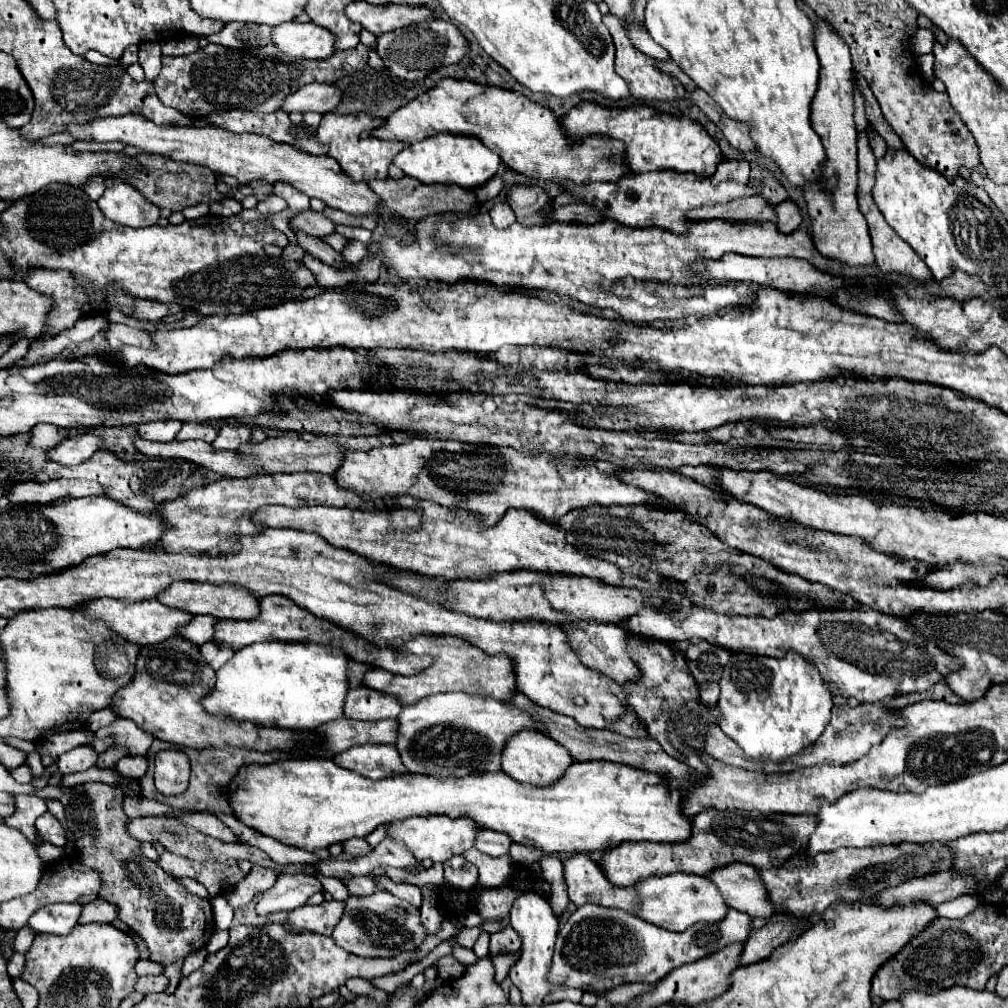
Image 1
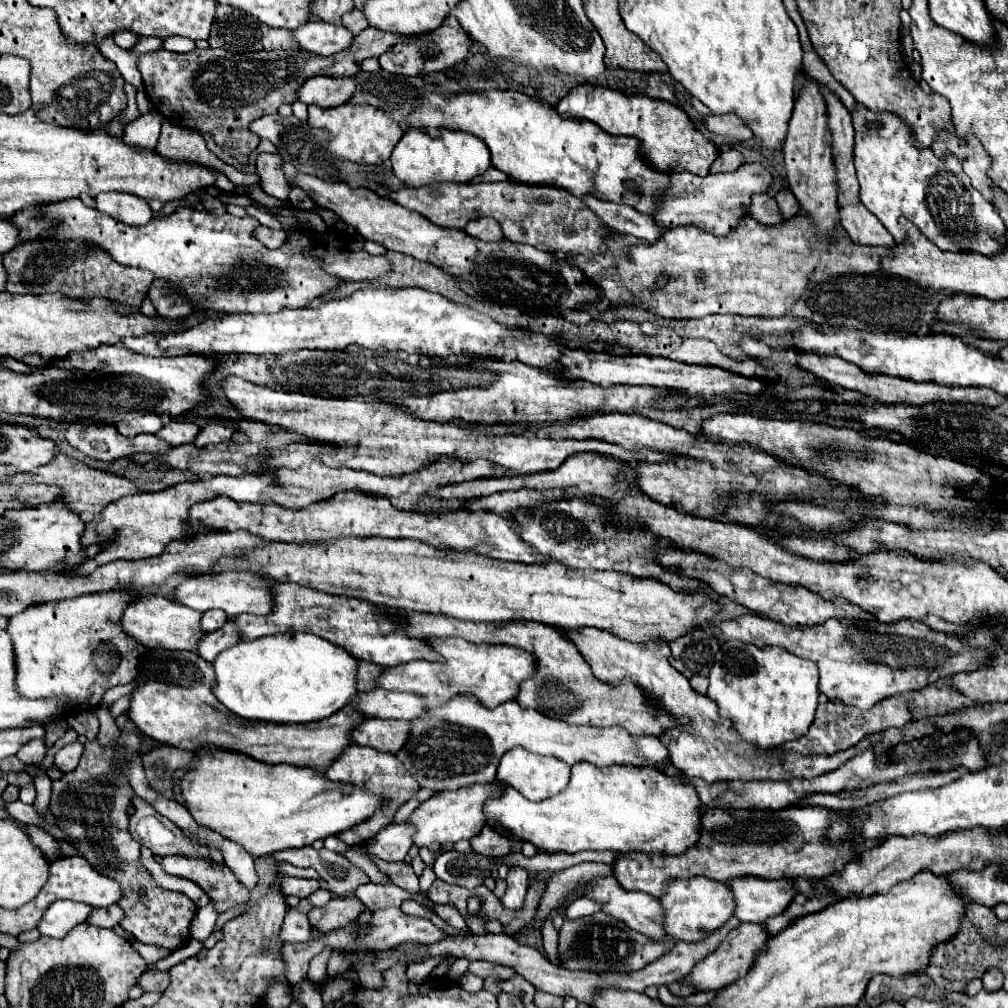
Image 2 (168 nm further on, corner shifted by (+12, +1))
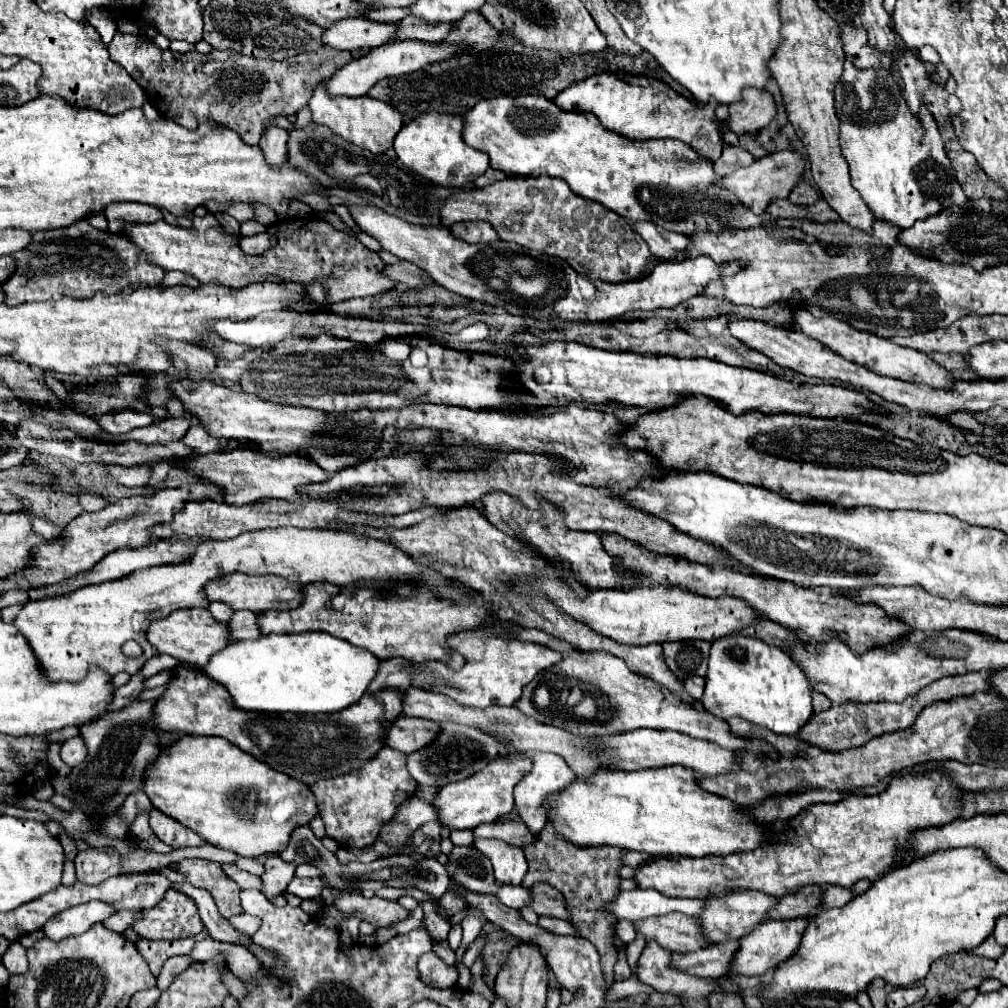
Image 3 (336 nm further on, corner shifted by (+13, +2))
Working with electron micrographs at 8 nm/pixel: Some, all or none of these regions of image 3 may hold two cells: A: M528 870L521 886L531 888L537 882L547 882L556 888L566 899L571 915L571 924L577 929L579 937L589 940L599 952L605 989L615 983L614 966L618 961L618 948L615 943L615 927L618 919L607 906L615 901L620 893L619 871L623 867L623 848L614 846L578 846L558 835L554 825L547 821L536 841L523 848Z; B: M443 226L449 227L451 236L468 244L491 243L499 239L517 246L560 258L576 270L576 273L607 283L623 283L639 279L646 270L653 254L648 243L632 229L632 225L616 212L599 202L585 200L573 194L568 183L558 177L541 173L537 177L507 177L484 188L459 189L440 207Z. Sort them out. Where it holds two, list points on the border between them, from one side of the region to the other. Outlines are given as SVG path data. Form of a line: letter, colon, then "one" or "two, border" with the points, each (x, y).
A: one
B: two, border (449, 227), (459, 221), (482, 220), (491, 227), (499, 238)

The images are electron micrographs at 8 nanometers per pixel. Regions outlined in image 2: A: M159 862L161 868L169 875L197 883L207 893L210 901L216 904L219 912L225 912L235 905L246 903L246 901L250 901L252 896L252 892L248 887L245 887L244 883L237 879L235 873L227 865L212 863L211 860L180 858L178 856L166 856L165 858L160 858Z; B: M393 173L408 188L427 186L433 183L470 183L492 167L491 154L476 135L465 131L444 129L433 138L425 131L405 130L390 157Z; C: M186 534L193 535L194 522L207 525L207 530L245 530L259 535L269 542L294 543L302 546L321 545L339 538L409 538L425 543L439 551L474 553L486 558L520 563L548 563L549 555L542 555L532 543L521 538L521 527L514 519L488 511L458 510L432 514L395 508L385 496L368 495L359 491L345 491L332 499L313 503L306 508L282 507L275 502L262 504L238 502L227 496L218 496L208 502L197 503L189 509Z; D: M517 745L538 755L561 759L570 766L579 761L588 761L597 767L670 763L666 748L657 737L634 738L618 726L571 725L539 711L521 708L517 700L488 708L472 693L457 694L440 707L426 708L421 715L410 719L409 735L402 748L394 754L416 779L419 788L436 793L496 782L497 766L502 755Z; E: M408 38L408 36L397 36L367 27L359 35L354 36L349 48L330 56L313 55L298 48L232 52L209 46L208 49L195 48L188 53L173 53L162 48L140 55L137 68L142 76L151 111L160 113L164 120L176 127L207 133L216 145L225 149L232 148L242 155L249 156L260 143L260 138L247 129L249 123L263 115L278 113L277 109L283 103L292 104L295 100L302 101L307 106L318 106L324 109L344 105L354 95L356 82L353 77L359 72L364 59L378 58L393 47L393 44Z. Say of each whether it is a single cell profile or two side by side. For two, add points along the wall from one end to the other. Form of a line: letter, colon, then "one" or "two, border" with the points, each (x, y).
A: one
B: one
C: one
D: one
E: two, border (352, 77), (310, 76), (295, 91), (296, 99)

